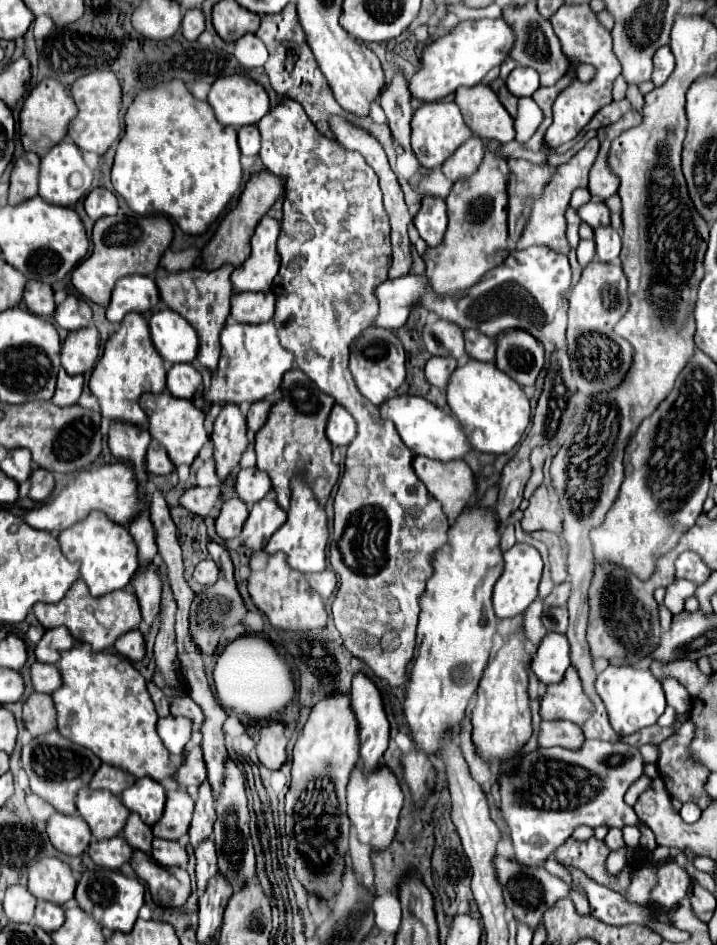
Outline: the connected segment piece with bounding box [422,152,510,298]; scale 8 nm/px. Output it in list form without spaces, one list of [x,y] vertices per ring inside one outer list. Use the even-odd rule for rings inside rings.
[[[486,152],[480,168],[458,182],[446,198],[448,204],[448,228],[444,240],[436,248],[426,248],[422,260],[426,264],[426,278],[434,294],[444,298],[448,294],[462,294],[472,288],[486,272],[502,264],[508,250],[508,228],[506,228],[506,184],[508,184],[506,160]]]

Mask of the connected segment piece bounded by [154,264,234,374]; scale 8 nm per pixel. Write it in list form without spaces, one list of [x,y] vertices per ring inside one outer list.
[[[224,264],[212,272],[206,272],[202,268],[190,268],[180,274],[166,274],[166,270],[158,268],[156,276],[154,276],[158,290],[160,290],[160,298],[168,304],[170,310],[178,312],[184,320],[188,320],[188,324],[198,332],[200,348],[198,348],[196,360],[206,370],[210,370],[210,374],[214,374],[214,368],[218,364],[218,356],[220,356],[218,336],[230,314],[230,298],[232,298],[230,274],[232,274],[232,270],[234,268],[230,264]]]

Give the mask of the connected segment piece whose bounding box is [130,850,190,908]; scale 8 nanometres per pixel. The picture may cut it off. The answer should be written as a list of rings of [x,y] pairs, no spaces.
[[[134,850],[130,866],[138,874],[138,878],[148,884],[152,900],[156,900],[158,906],[172,908],[172,906],[182,906],[188,900],[190,878],[186,870],[164,868],[152,856],[140,850]]]

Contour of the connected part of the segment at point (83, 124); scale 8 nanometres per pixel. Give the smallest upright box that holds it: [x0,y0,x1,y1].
[68,70,122,156]

